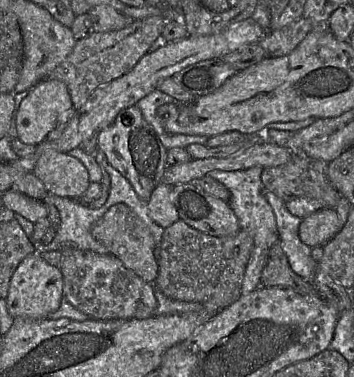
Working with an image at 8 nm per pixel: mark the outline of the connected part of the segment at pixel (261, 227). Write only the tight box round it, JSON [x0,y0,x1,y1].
[207,166,279,296]

